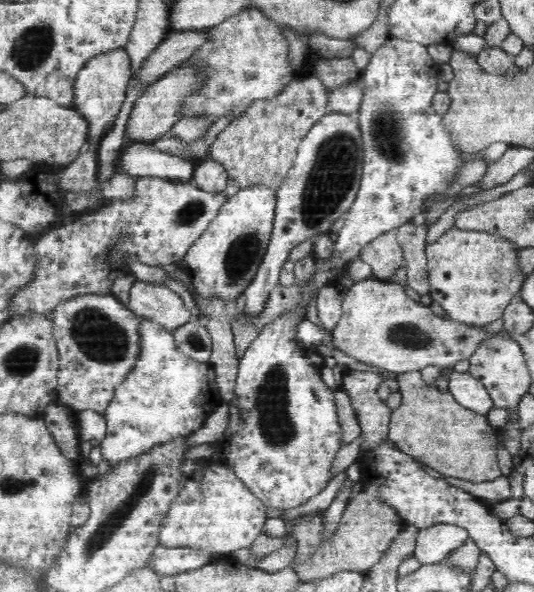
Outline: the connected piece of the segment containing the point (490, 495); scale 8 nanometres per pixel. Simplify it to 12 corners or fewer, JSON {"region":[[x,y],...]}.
{"region":[[508,475],[474,483],[455,477],[446,482],[489,504],[512,498]]}

